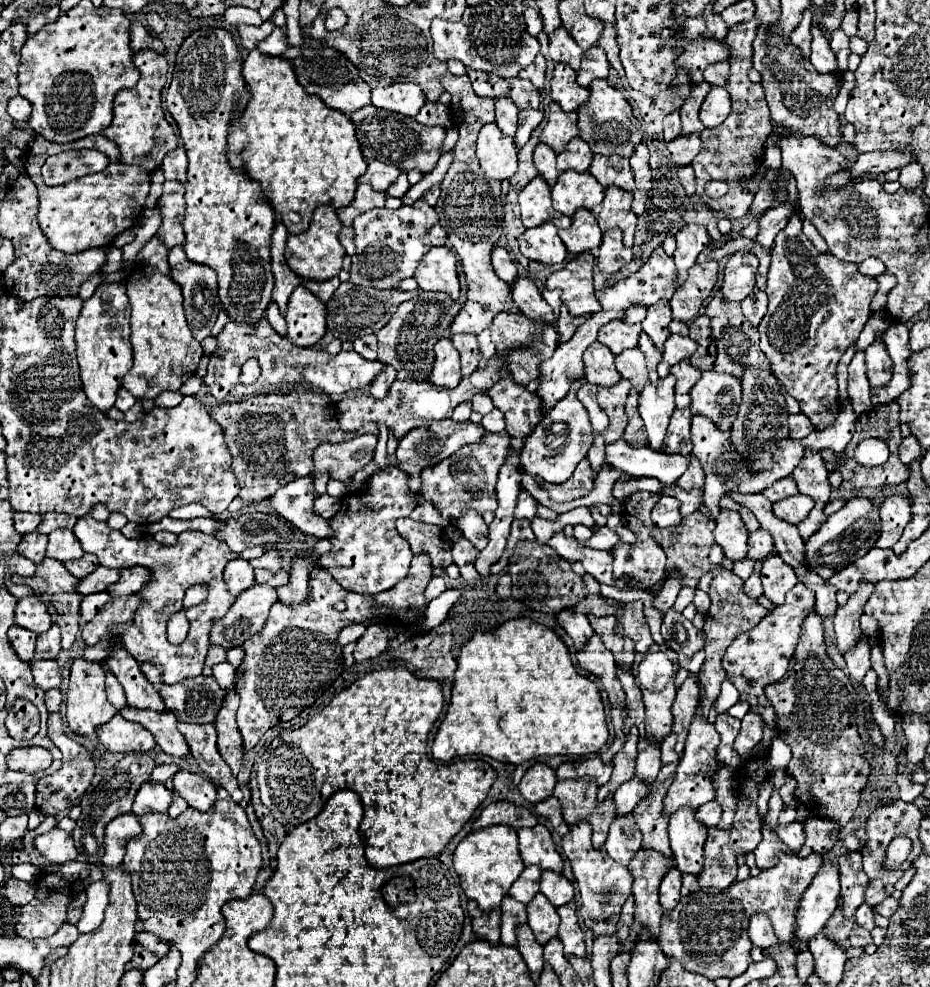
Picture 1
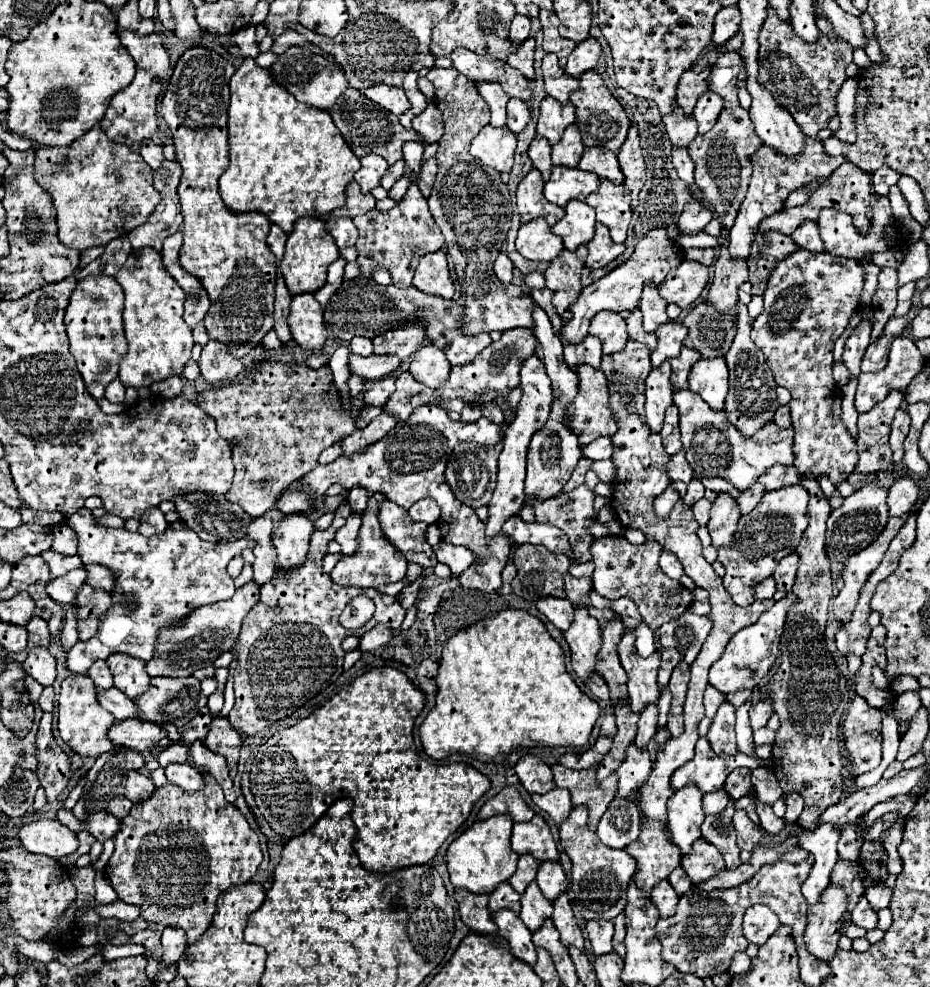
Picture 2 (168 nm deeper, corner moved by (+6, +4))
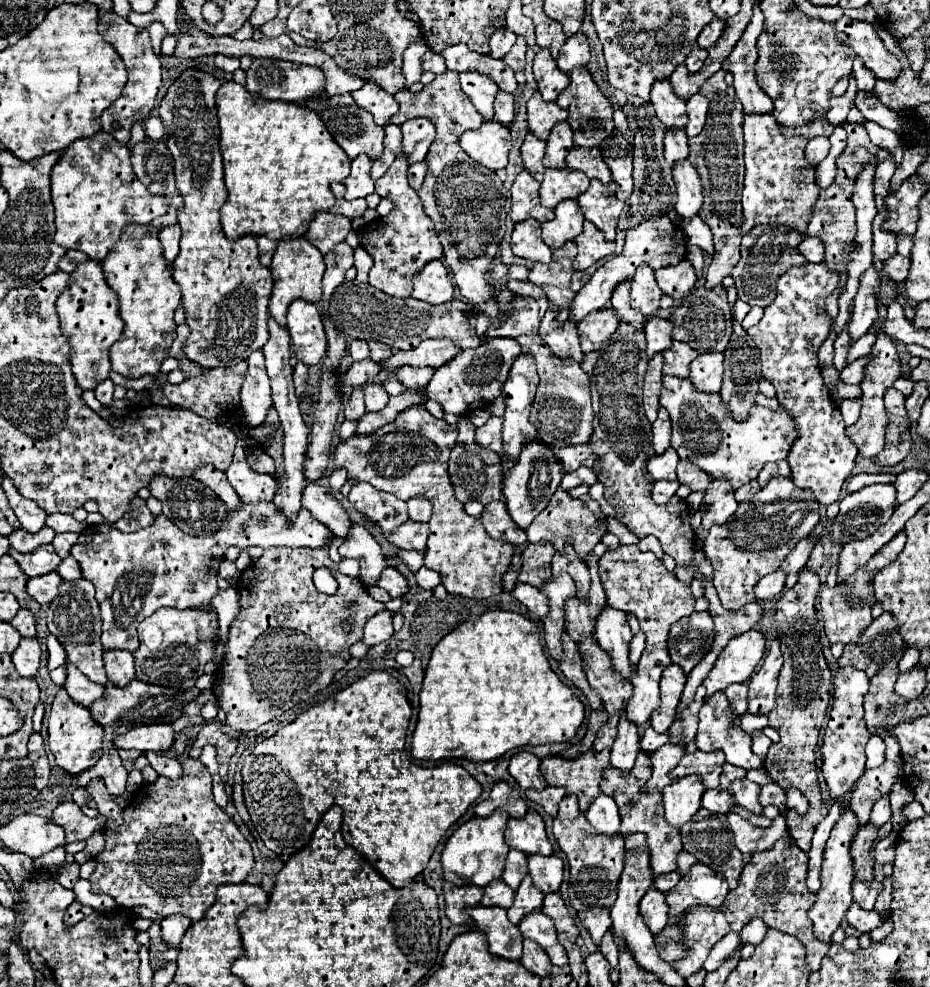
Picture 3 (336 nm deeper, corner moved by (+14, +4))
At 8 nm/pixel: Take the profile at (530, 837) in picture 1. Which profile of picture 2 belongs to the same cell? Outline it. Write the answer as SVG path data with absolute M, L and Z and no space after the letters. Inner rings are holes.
M534 815L528 823L514 823L512 849L518 855L530 853L538 861L546 861L546 859L556 861L560 857L558 849L556 849L556 843L552 839L550 827L540 815Z

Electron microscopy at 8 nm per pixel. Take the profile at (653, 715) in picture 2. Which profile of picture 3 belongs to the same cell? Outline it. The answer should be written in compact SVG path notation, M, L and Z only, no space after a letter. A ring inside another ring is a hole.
M620 545L618 549L608 549L600 557L598 569L608 605L626 613L634 613L640 621L640 629L646 633L646 649L638 661L638 673L630 681L634 685L634 695L626 705L628 721L634 725L644 725L652 711L656 711L660 705L660 677L662 671L670 665L670 655L666 649L668 629L684 615L694 613L694 597L690 587L678 581L652 551L644 553L636 545Z

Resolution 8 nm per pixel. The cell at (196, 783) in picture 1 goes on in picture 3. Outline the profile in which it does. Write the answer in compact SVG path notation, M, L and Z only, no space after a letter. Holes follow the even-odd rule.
M148 751L146 753L150 765L154 767L154 771L162 777L168 777L168 779L178 779L182 777L182 765L178 763L178 759L174 757L166 757L166 755L158 755L158 753L152 753Z

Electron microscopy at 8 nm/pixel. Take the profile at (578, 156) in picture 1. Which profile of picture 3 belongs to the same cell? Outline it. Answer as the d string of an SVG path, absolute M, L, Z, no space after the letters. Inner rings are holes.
M566 121L558 123L548 141L546 141L546 155L544 167L566 167L566 155L574 147L574 133Z

